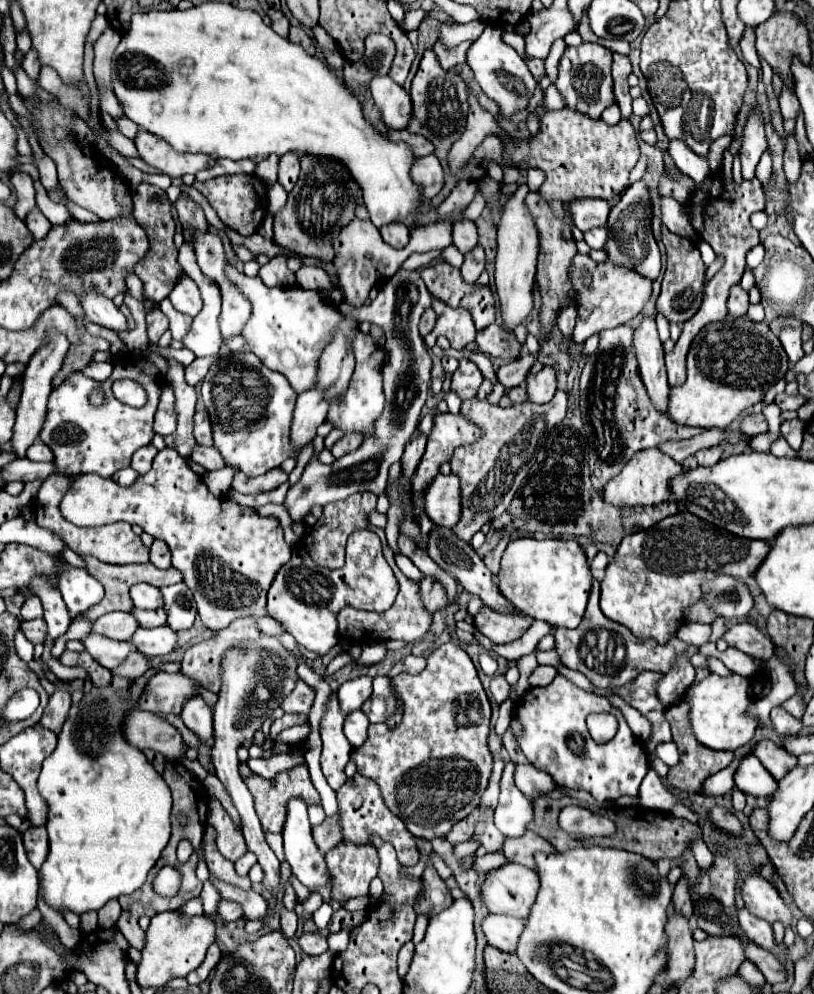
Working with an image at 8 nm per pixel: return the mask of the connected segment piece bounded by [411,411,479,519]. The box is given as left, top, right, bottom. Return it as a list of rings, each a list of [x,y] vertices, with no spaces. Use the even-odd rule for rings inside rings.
[[[435,413],[433,415],[433,429],[429,433],[429,443],[427,449],[421,457],[421,463],[417,465],[415,477],[411,481],[411,503],[413,503],[413,513],[415,519],[419,519],[419,515],[425,511],[423,509],[423,499],[425,499],[425,489],[429,487],[429,483],[435,479],[435,475],[439,473],[439,465],[449,461],[453,449],[457,449],[459,445],[469,445],[471,441],[475,441],[479,437],[479,429],[475,425],[471,425],[471,421],[465,421],[463,415],[451,415],[451,413]]]

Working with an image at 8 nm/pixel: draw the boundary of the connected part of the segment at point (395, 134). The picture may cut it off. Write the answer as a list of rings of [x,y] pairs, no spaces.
[[[389,131],[389,137],[397,139],[397,141],[407,141],[409,145],[413,145],[413,151],[417,157],[423,157],[423,155],[429,155],[435,151],[433,143],[429,139],[425,139],[423,135],[415,135],[415,133],[407,133],[407,131]]]

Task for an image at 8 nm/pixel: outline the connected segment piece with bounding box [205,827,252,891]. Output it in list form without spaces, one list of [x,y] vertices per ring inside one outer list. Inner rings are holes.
[[[211,827],[205,829],[205,861],[207,861],[209,873],[215,875],[215,879],[223,879],[224,882],[235,885],[245,891],[251,890],[252,883],[249,877],[238,876],[234,863],[227,861],[215,849],[215,831],[211,831]]]

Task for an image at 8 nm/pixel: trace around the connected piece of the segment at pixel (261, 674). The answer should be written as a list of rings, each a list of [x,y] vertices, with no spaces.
[[[263,639],[257,641],[245,641],[239,647],[227,649],[225,655],[221,657],[221,691],[217,693],[217,703],[213,709],[213,721],[215,721],[215,743],[213,743],[213,765],[217,771],[217,777],[221,783],[227,787],[239,815],[241,815],[241,825],[243,825],[243,837],[247,843],[247,849],[255,853],[257,863],[263,867],[265,877],[261,881],[263,891],[261,897],[267,901],[269,915],[275,913],[277,905],[277,891],[279,891],[279,859],[275,857],[273,849],[265,841],[265,833],[261,829],[261,823],[255,815],[253,809],[253,797],[247,785],[243,783],[239,775],[239,759],[237,759],[237,749],[253,737],[257,729],[265,723],[267,717],[279,707],[285,695],[289,695],[295,689],[295,681],[301,677],[297,675],[297,665],[299,659],[285,649],[281,653],[279,647],[269,647]]]

